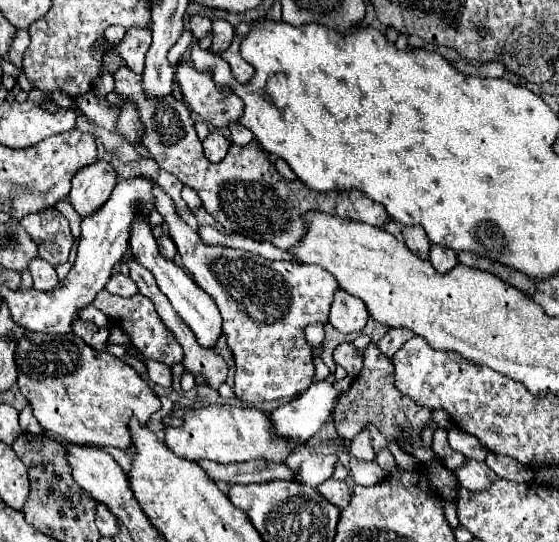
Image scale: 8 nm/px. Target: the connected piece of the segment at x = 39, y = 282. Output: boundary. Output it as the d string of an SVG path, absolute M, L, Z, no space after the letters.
M35 258L29 262L29 270L31 270L31 276L33 276L33 288L37 290L53 290L55 284L59 282L57 278L57 272L55 272L55 266L47 264L45 260L41 258Z

